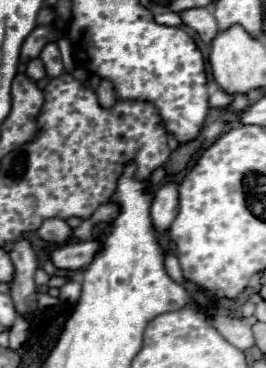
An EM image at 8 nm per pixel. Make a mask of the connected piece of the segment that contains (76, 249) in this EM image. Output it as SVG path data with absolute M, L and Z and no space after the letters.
M100 240L68 242L52 252L52 262L58 268L68 268L68 270L78 270L82 266L86 268L90 260L94 260L94 256L98 254L98 248L102 248Z

